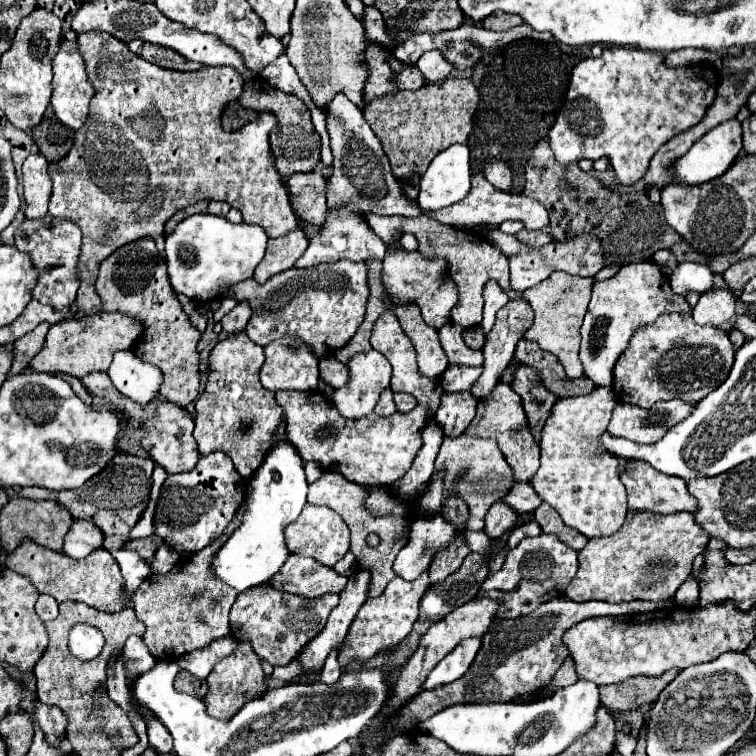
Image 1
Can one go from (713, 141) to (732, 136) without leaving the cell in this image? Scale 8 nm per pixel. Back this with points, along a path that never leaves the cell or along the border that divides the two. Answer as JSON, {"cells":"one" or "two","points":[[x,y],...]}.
{"cells":"one","points":[[723,140]]}

